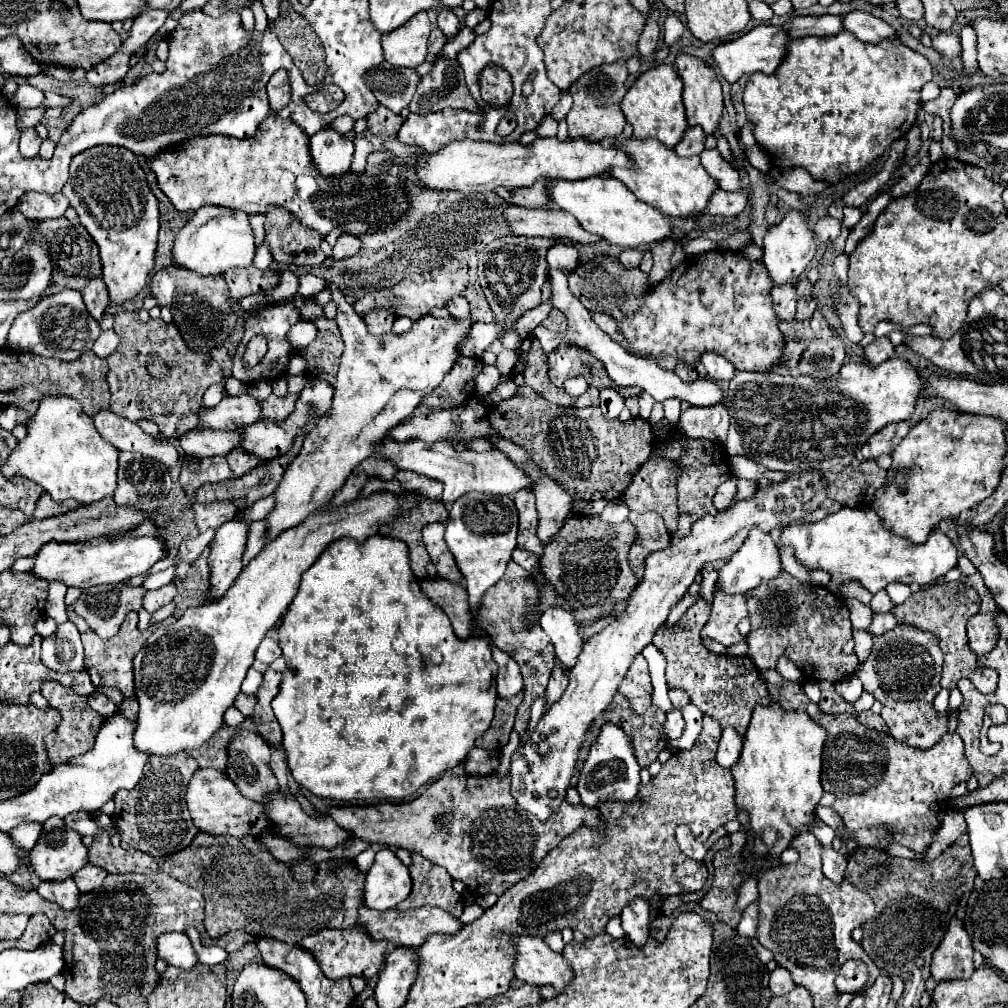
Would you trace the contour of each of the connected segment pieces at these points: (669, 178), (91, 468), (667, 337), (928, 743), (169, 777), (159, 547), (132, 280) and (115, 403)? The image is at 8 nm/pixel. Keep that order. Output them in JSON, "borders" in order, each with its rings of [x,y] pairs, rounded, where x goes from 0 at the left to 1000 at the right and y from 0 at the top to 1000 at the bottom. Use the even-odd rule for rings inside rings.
{"borders":[[[[621,139],[615,145],[619,151],[625,153],[629,159],[629,167],[619,169],[619,167],[609,167],[605,173],[619,181],[633,198],[639,198],[643,204],[655,208],[659,214],[665,216],[692,216],[698,212],[700,202],[704,200],[706,192],[712,188],[712,181],[698,169],[694,163],[692,155],[685,157],[675,157],[671,151],[653,139]]],[[[44,393],[36,413],[28,417],[28,433],[10,450],[6,472],[20,470],[40,480],[56,498],[73,494],[81,500],[97,498],[115,486],[117,446],[103,438],[93,417],[83,411],[77,397],[65,393]]],[[[710,246],[710,248],[704,248],[704,250],[698,250],[694,252],[692,256],[687,256],[687,258],[681,258],[677,260],[673,266],[667,268],[665,274],[661,274],[657,280],[653,280],[651,284],[647,284],[639,294],[637,294],[637,304],[633,310],[627,310],[623,313],[619,313],[617,317],[613,317],[613,325],[615,329],[619,331],[621,339],[623,339],[623,345],[627,349],[633,349],[637,355],[643,355],[643,357],[649,357],[655,365],[659,367],[669,367],[675,359],[677,361],[688,361],[694,357],[694,353],[698,349],[710,349],[710,351],[716,351],[720,357],[724,357],[730,367],[748,367],[748,369],[760,369],[760,367],[768,367],[772,365],[776,359],[778,359],[778,333],[776,329],[772,327],[772,317],[770,317],[770,312],[766,308],[766,278],[762,274],[762,268],[758,266],[758,260],[756,258],[742,258],[736,250],[722,250],[722,248],[716,248],[716,246]]],[[[891,619],[889,623],[867,631],[865,649],[847,667],[855,675],[859,687],[875,696],[875,712],[883,722],[883,730],[901,740],[915,744],[925,742],[940,726],[940,710],[927,704],[925,694],[933,687],[935,647],[931,633],[909,621]]],[[[179,746],[179,750],[169,750],[167,754],[153,750],[143,760],[143,768],[135,782],[115,786],[115,804],[111,808],[111,815],[119,825],[121,841],[135,841],[151,849],[167,849],[190,835],[196,821],[192,819],[183,798],[183,788],[194,764],[196,756],[187,746]]],[[[121,532],[103,538],[48,538],[36,550],[36,562],[32,563],[32,567],[34,571],[44,573],[48,577],[60,575],[65,581],[89,583],[99,579],[117,579],[135,571],[143,571],[157,556],[165,552],[167,548],[163,544],[163,536],[155,532]]],[[[93,145],[75,153],[69,161],[69,175],[62,187],[69,204],[77,210],[79,222],[99,246],[101,278],[107,284],[109,300],[121,302],[139,290],[153,266],[157,238],[157,198],[151,192],[145,171],[133,151],[119,145]]],[[[117,310],[115,312],[115,317],[113,317],[113,327],[115,331],[119,333],[119,341],[115,345],[115,349],[111,349],[105,357],[107,357],[107,381],[109,381],[109,391],[111,391],[111,397],[109,397],[109,407],[115,409],[117,413],[121,415],[127,415],[131,419],[137,419],[139,415],[145,415],[145,417],[151,417],[157,421],[161,433],[165,435],[177,435],[179,431],[190,427],[194,421],[196,421],[196,409],[198,409],[198,397],[200,397],[200,391],[204,389],[204,385],[208,385],[210,381],[216,381],[222,377],[220,373],[220,367],[218,363],[206,353],[206,351],[200,351],[200,349],[192,349],[185,343],[183,335],[179,333],[175,321],[165,321],[161,315],[157,317],[147,317],[147,319],[139,319],[137,317],[137,312],[135,310]],[[147,353],[163,353],[163,359],[165,359],[165,373],[163,375],[153,375],[149,369],[147,369]]]]}

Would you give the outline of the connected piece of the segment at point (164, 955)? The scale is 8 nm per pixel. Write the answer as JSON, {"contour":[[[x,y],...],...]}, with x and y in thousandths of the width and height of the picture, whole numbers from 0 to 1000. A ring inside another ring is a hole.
{"contour":[[[175,925],[159,927],[155,931],[155,948],[165,952],[165,956],[177,958],[177,960],[183,960],[183,962],[190,960],[196,954],[187,929],[175,927]]]}

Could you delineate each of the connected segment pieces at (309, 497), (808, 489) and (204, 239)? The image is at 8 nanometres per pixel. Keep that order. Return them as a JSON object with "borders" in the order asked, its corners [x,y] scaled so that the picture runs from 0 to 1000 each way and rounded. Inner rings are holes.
{"borders":[[[[323,280],[321,286],[327,288],[329,300],[335,304],[333,319],[343,345],[337,355],[327,407],[302,435],[300,446],[286,460],[274,482],[274,500],[262,514],[266,520],[266,540],[272,532],[298,520],[306,510],[331,494],[349,466],[369,452],[371,444],[383,435],[387,425],[405,415],[419,395],[429,391],[448,367],[456,355],[456,341],[466,333],[466,325],[470,323],[468,315],[433,315],[421,312],[403,331],[385,329],[381,333],[369,333],[339,288],[329,280]]],[[[806,464],[790,466],[780,476],[752,484],[744,494],[732,496],[730,500],[714,506],[710,512],[698,510],[692,518],[688,518],[683,532],[659,546],[647,548],[641,554],[637,577],[627,585],[619,607],[615,607],[597,627],[581,635],[571,661],[565,665],[565,679],[560,690],[536,712],[526,734],[508,748],[508,790],[518,802],[536,813],[544,813],[544,810],[552,806],[556,796],[562,792],[565,770],[571,764],[573,744],[577,740],[581,720],[603,702],[629,651],[645,639],[647,631],[661,617],[667,601],[675,597],[692,567],[704,558],[726,552],[738,540],[746,524],[766,528],[782,522],[784,518],[796,518],[821,494],[819,484],[821,478],[815,468]]],[[[200,204],[173,236],[171,258],[173,262],[190,268],[198,274],[222,272],[226,266],[244,266],[252,256],[252,234],[246,222],[246,212],[222,204]]]]}

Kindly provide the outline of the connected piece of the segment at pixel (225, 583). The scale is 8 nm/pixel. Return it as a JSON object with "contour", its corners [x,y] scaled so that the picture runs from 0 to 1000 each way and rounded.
{"contour":[[[224,518],[216,524],[208,540],[208,591],[220,593],[224,585],[232,579],[240,567],[240,548],[244,542],[246,520],[242,518]]]}

